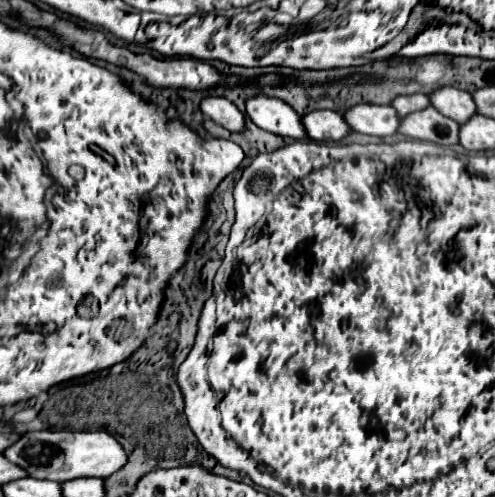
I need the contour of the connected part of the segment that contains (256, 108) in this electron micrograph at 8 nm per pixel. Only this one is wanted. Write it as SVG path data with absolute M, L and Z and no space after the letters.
M266 95L252 97L246 101L246 113L264 131L290 139L308 139L302 117L280 99Z

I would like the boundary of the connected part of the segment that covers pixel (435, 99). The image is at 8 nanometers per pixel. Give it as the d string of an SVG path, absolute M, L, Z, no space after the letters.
M442 87L440 91L430 93L430 101L434 109L456 123L466 123L468 117L478 113L472 95L468 91L460 91L458 87Z

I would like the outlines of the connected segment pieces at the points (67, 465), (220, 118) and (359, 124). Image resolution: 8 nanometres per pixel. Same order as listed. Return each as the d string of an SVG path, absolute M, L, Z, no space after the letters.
M32 431L4 451L4 455L26 469L30 477L50 481L72 481L80 477L108 477L128 463L128 453L108 431Z
M206 97L200 103L200 109L206 117L210 117L214 123L222 125L224 129L232 133L242 133L246 131L246 117L238 111L234 103L230 103L224 97Z
M356 105L344 113L344 119L356 133L386 137L398 133L400 115L390 105Z

